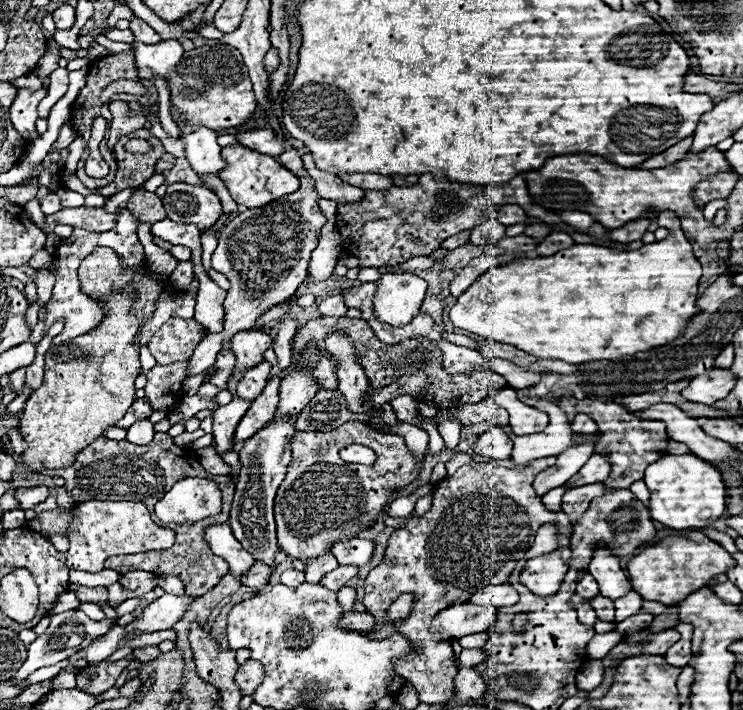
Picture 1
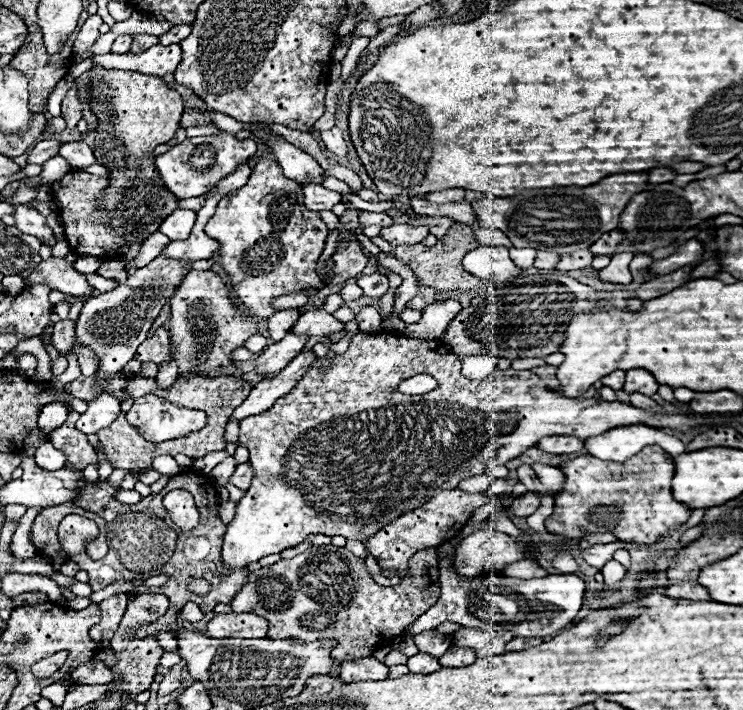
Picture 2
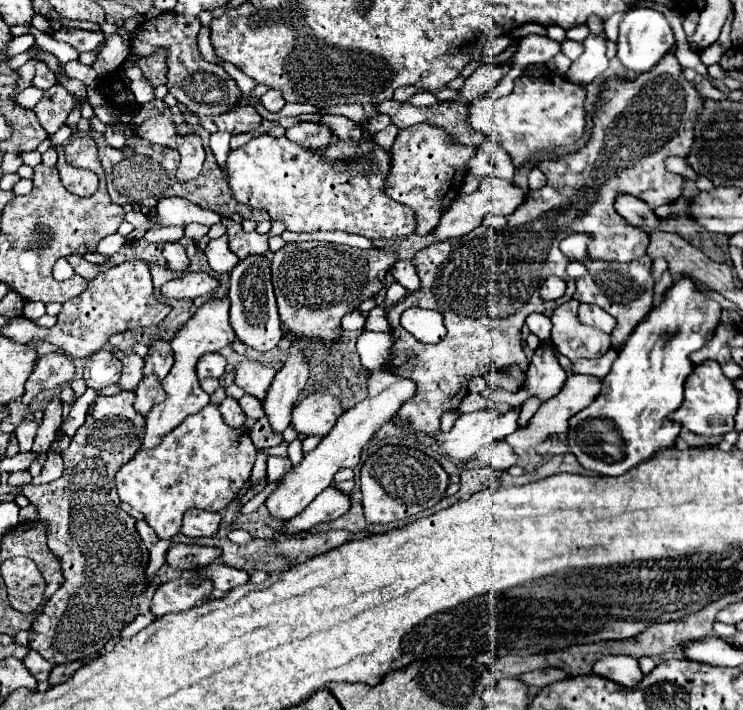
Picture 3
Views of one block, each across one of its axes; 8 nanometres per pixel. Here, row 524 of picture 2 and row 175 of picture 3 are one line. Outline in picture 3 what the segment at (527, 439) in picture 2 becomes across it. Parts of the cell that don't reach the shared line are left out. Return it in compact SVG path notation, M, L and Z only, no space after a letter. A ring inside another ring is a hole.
M262 134L252 138L248 144L230 150L226 170L230 196L236 202L252 210L266 210L272 220L284 222L290 232L342 230L348 234L366 236L370 240L400 240L412 234L416 228L414 210L394 202L392 198L384 196L384 192L380 192L384 186L384 172L388 172L388 150L378 148L372 140L362 138L360 144L336 140L326 150L312 154L302 146L286 140L284 136L274 138L270 134Z

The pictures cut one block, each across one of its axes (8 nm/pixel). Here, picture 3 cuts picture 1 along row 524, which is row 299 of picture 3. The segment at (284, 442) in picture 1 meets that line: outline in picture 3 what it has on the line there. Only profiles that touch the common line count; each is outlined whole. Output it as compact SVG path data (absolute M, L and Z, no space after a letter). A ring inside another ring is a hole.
M248 256L230 272L230 324L236 338L258 352L268 352L278 346L284 332L280 328L278 308L270 280L270 260L266 256Z

